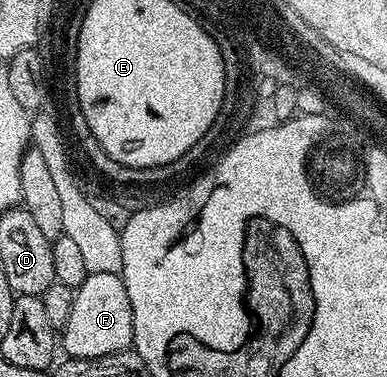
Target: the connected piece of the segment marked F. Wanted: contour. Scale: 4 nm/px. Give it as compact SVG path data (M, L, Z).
M111 272L88 273L80 287L75 290L71 304L71 317L67 320L64 330L60 331L59 342L66 350L64 353L71 358L98 358L127 350L133 344L133 313L131 300L127 296L125 281L120 274Z

